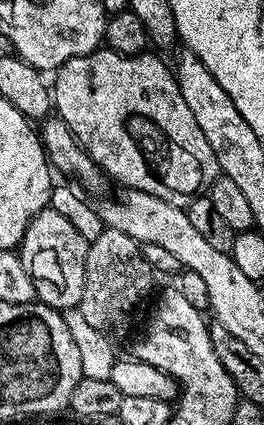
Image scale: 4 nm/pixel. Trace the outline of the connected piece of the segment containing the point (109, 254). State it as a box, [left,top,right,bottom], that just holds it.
[79,227,155,332]

